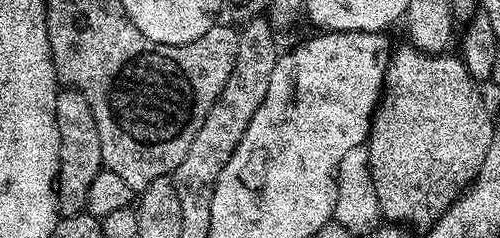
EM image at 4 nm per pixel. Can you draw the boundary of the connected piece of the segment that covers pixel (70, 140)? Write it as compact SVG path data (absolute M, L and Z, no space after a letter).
M73 89L59 90L56 97L56 125L60 129L60 165L56 184L58 210L63 216L76 215L85 212L88 188L92 186L96 173L104 169L100 153L100 129L96 129L96 117L92 117L92 105L88 105L88 97L84 97L84 93Z

